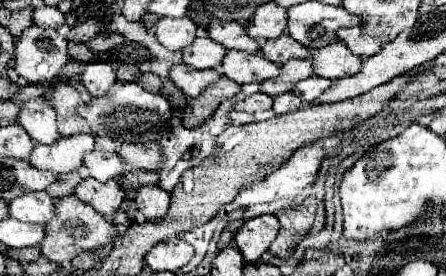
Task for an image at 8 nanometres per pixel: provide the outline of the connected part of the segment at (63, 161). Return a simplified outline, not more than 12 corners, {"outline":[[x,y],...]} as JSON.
{"outline":[[93,135],[35,145],[29,163],[55,175],[79,171]]}

